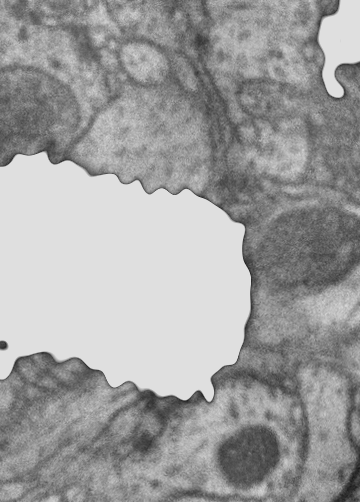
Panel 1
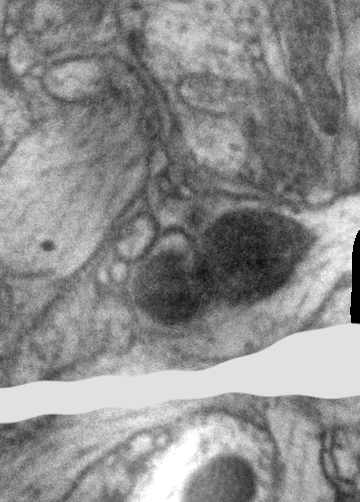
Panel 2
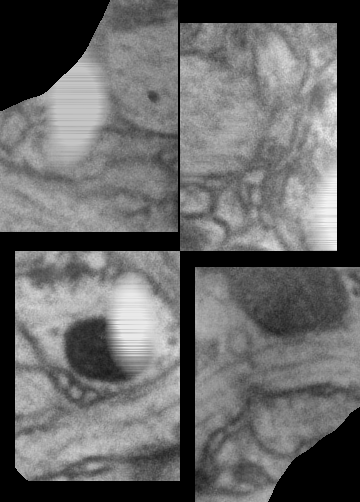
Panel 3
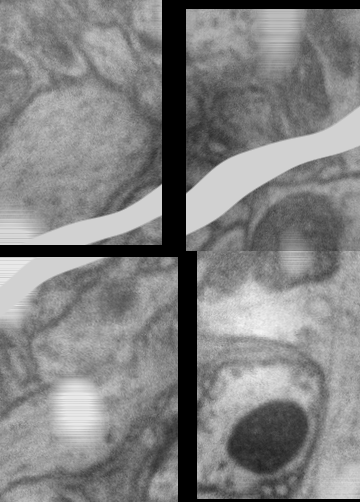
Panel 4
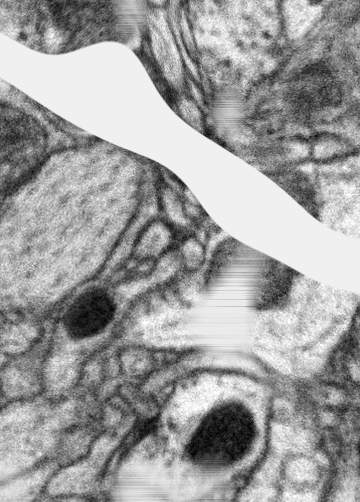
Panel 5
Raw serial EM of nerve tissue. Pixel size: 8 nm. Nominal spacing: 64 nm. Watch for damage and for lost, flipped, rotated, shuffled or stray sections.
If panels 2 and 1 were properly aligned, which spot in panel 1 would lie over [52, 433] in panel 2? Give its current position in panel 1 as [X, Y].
[87, 380]

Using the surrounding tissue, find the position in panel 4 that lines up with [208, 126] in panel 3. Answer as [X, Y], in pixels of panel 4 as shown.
[99, 142]

